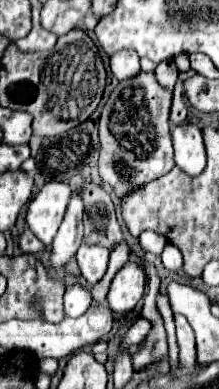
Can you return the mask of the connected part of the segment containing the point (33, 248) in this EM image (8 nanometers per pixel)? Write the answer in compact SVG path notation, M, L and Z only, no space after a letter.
M25 229L25 231L21 233L19 247L23 249L23 253L39 253L39 251L45 249L45 245L41 245L41 241L37 241L37 237L35 237L29 229Z

